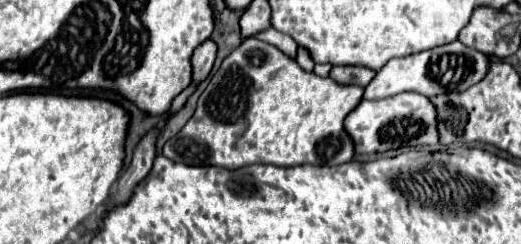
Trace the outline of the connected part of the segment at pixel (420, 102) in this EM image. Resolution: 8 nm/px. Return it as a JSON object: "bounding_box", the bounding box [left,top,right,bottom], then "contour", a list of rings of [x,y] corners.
{"bounding_box":[345,93,439,153],"contour":[[[399,93],[381,101],[363,99],[345,119],[345,129],[353,137],[357,153],[383,153],[407,145],[433,145],[439,143],[437,111],[429,97],[419,93]]]}

